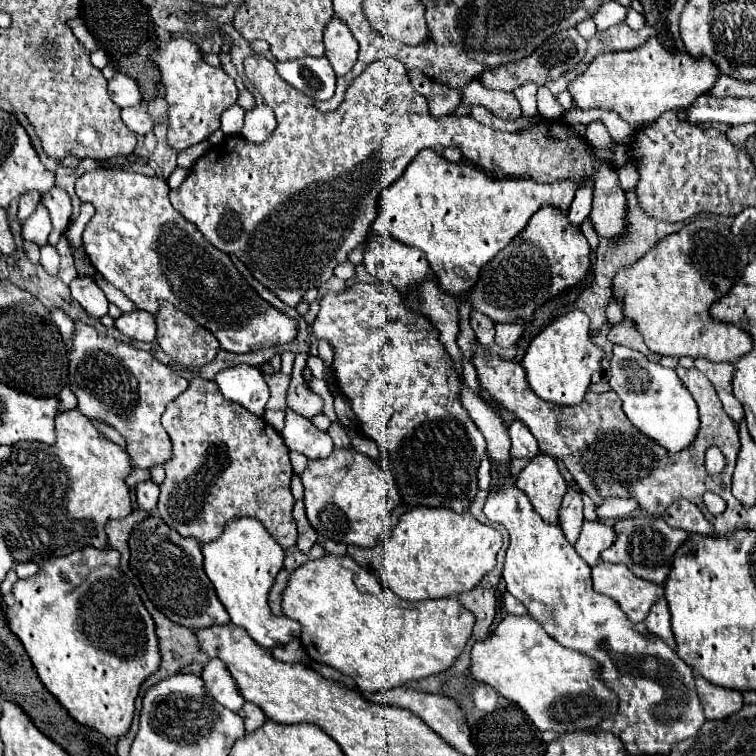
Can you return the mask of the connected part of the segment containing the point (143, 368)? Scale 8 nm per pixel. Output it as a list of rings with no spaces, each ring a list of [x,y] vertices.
[[[75,320],[73,344],[69,350],[69,388],[77,398],[79,412],[83,412],[91,420],[115,428],[125,438],[125,450],[131,456],[135,468],[149,470],[153,464],[165,464],[171,458],[171,440],[161,426],[161,414],[165,412],[165,404],[169,404],[171,398],[179,396],[189,388],[189,380],[171,370],[169,366],[161,364],[153,354],[139,350],[127,342],[121,342],[113,336],[105,336],[93,326]]]

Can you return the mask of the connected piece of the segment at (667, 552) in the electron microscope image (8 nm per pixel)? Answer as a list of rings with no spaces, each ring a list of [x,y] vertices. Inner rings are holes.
[[[637,514],[633,518],[619,520],[615,524],[615,532],[617,532],[617,542],[611,548],[607,548],[605,552],[601,552],[601,560],[615,562],[615,564],[619,564],[619,562],[627,564],[633,574],[637,574],[639,578],[651,580],[655,584],[665,582],[677,548],[689,538],[687,530],[671,528],[671,526],[667,526],[667,522],[663,522],[661,516],[651,516],[651,514],[647,514],[647,516]]]

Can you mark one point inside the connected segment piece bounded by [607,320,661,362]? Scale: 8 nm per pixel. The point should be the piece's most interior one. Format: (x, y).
(623, 333)

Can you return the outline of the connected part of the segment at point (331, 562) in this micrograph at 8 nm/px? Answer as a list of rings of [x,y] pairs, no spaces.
[[[331,554],[321,556],[317,560],[309,560],[291,572],[281,606],[287,618],[301,624],[299,640],[305,652],[313,660],[333,666],[339,672],[351,676],[365,696],[447,670],[463,652],[475,624],[473,614],[467,612],[453,598],[423,602],[399,600],[379,582],[375,572],[361,568],[353,558],[339,558]]]

